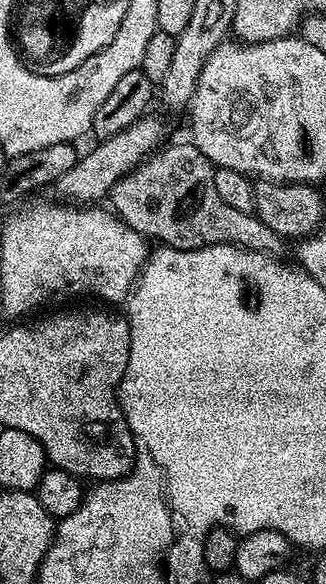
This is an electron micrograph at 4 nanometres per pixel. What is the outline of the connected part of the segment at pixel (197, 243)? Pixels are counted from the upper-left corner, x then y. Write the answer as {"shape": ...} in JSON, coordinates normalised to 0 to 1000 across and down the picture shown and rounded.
{"shape":[[[586,241],[506,248],[374,301],[334,325],[328,348],[387,389],[414,392],[448,411],[485,409],[485,418],[552,430],[595,430],[663,416],[715,416],[804,433],[856,428],[868,421],[862,404],[798,382],[785,366],[733,365],[733,358],[709,358],[709,351],[672,337],[656,291],[650,276]]]}

